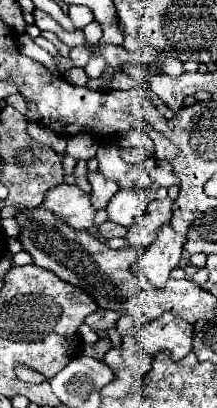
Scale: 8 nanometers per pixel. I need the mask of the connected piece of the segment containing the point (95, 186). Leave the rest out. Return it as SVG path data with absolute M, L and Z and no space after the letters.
M88 172L88 182L92 186L90 198L94 200L94 208L106 208L106 204L110 202L110 198L118 192L118 184L106 176L102 176L100 172Z

